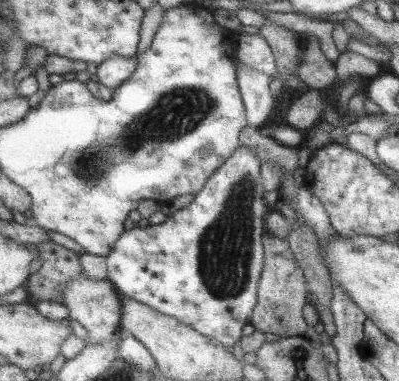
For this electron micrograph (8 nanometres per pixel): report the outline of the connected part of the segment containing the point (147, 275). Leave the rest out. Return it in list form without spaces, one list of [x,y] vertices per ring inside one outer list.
[[[240,146],[189,205],[160,224],[149,224],[145,228],[135,226],[125,231],[107,256],[108,277],[124,296],[178,318],[226,346],[230,353],[235,342],[243,338],[243,326],[252,322],[264,272],[266,217],[272,209],[265,198],[262,163],[255,149]]]

